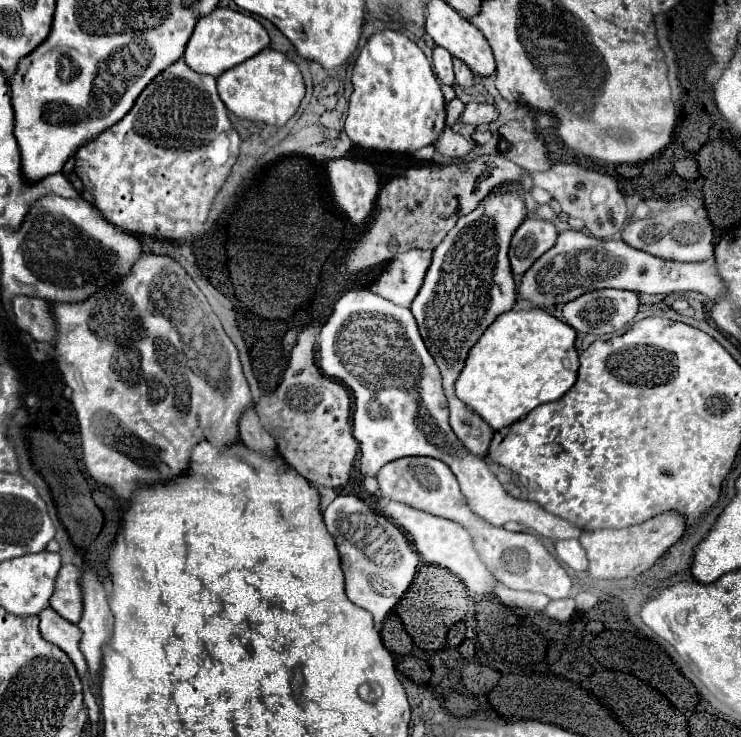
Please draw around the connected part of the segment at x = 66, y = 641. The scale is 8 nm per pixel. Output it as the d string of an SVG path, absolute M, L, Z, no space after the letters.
M46 607L44 611L40 611L38 619L40 619L40 633L42 633L42 637L46 641L58 645L64 653L68 653L68 657L72 659L72 663L78 669L78 675L82 677L88 667L86 667L84 655L78 649L80 629L74 623L68 623L60 615L56 615L56 611L52 611L50 607Z

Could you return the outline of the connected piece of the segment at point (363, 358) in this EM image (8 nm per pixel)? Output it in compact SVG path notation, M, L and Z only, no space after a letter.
M350 289L346 295L342 295L328 321L322 325L322 333L318 339L318 349L320 349L320 369L324 375L344 381L356 397L356 411L354 411L354 437L360 443L360 471L364 477L376 477L382 465L400 459L400 457L410 457L410 455L428 455L444 461L452 473L456 475L460 483L460 491L472 509L474 515L484 519L486 523L494 527L502 527L508 521L522 523L528 529L540 531L540 535L558 541L558 539L578 539L580 529L560 517L550 515L548 511L542 511L536 503L530 501L520 501L510 497L496 475L488 469L488 463L484 457L472 455L464 449L460 439L456 439L454 431L448 425L448 405L442 393L442 383L440 383L440 371L434 363L434 359L428 355L428 349L424 347L424 341L418 333L416 321L406 307L398 307L392 301L368 291L368 289Z

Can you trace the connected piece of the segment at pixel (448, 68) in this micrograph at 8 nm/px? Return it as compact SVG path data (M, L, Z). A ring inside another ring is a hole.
M436 47L434 55L432 55L432 65L434 65L434 73L438 77L440 83L444 85L454 85L454 71L452 71L452 55L442 49Z

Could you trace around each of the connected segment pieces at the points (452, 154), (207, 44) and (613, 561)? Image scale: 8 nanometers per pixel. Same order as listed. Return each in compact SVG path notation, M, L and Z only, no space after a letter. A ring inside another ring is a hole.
M444 127L440 137L436 139L434 147L436 147L436 153L440 153L446 159L464 159L474 149L472 141L468 141L466 137L456 133L452 127Z
M218 7L212 15L200 19L194 27L194 33L186 45L184 61L188 63L190 69L202 75L212 75L218 77L224 71L244 63L246 59L258 55L262 49L266 49L270 43L270 37L266 29L250 15Z
M676 511L660 513L644 523L626 527L626 529L598 529L590 533L582 533L580 543L586 549L588 555L588 573L592 579L624 579L624 577L636 577L650 567L656 565L656 561L664 555L668 547L672 547L682 533L686 531L686 521Z

